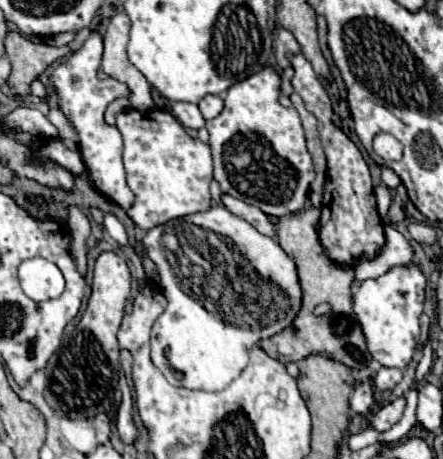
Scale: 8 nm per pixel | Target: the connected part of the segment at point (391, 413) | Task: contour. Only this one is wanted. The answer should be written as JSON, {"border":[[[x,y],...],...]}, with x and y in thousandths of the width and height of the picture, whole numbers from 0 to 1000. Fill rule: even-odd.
{"border":[[[898,865],[898,869],[889,869],[885,878],[858,887],[858,891],[840,904],[840,913],[835,913],[835,930],[849,935],[853,943],[876,939],[885,926],[894,926],[894,922],[907,913],[912,882],[916,882],[912,865]]]}

